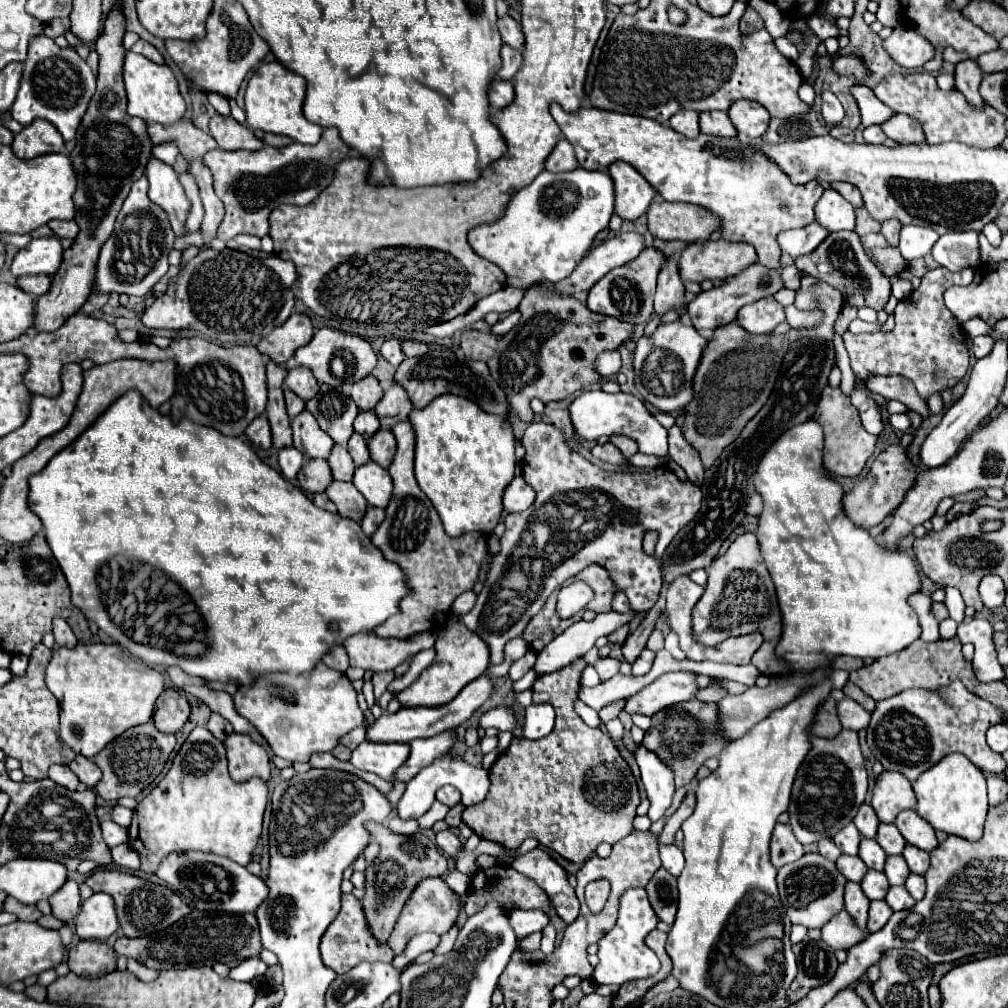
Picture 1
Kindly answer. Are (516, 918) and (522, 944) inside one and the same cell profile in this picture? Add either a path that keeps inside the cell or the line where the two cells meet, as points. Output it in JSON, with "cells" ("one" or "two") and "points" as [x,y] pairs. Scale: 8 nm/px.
{"cells":"two","points":[[517,938],[525,938],[525,936],[528,936],[532,933],[542,932]]}

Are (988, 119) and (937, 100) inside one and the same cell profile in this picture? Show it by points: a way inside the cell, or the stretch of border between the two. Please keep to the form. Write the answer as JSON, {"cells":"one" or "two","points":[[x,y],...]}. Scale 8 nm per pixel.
{"cells":"one","points":[[963,118]]}

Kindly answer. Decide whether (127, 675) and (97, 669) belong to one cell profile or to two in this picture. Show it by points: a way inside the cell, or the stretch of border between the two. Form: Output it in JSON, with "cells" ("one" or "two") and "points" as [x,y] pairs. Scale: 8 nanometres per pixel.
{"cells":"one","points":[[112,675]]}

